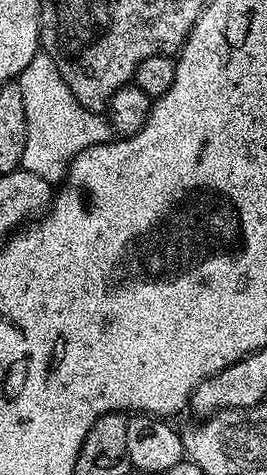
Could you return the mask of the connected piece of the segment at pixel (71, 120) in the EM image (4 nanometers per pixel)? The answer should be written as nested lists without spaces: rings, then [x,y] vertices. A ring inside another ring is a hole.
[[[36,51],[26,70],[20,72],[18,83],[26,105],[26,150],[22,150],[20,163],[23,171],[38,174],[49,182],[63,181],[68,174],[68,165],[79,152],[113,139],[111,124],[103,115],[87,112],[80,105],[62,74],[58,74],[58,66],[54,66],[50,54]]]

